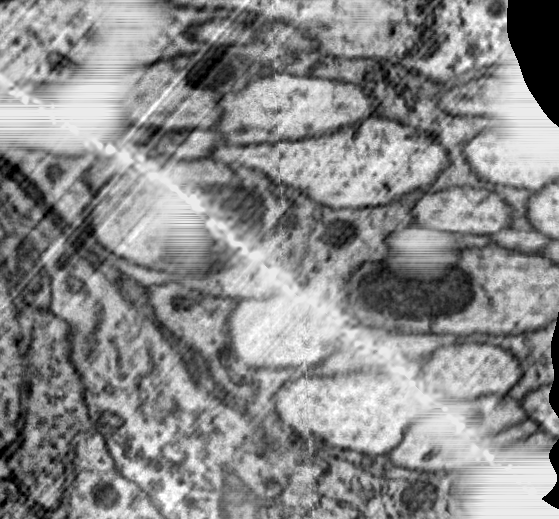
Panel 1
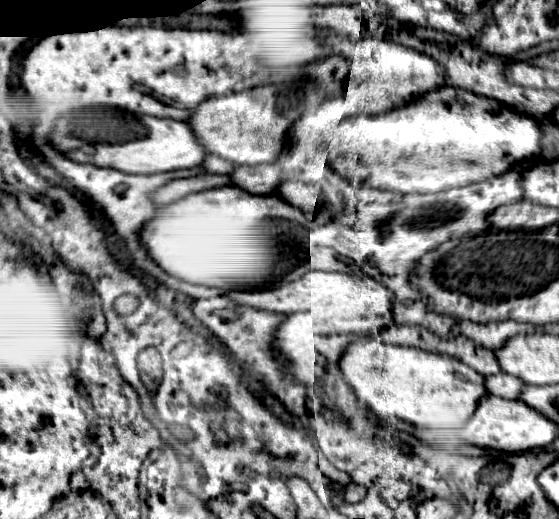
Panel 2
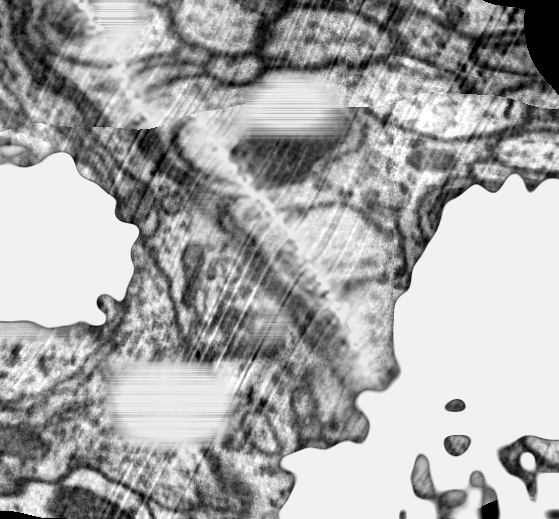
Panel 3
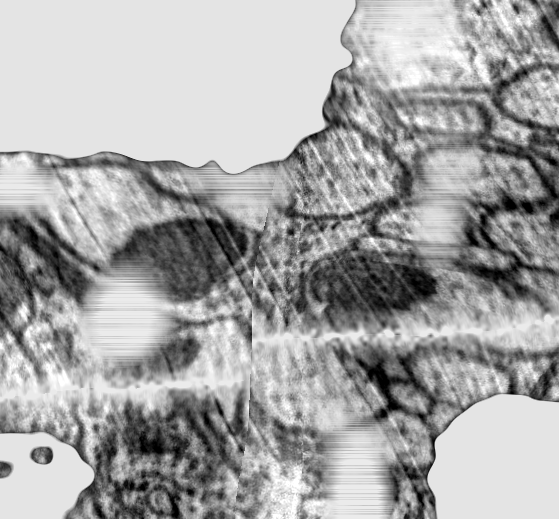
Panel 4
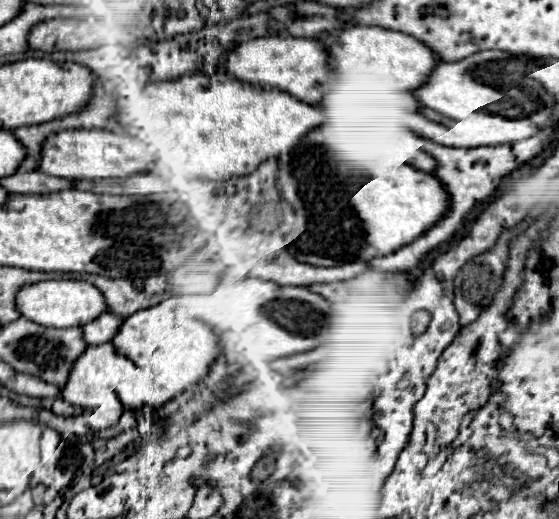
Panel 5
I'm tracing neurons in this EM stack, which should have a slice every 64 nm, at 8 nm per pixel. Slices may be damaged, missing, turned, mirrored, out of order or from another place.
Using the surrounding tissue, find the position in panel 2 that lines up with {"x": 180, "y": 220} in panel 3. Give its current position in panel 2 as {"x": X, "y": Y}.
{"x": 128, "y": 327}

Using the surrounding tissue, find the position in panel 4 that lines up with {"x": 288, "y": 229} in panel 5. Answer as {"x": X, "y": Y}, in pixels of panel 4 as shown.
{"x": 220, "y": 291}

